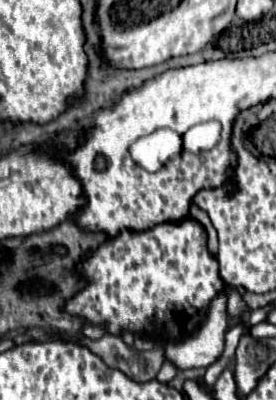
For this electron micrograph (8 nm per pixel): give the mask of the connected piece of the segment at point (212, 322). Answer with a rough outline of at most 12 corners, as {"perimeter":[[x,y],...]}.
{"perimeter":[[231,287],[211,299],[197,337],[169,341],[165,361],[208,367],[221,355]]}

